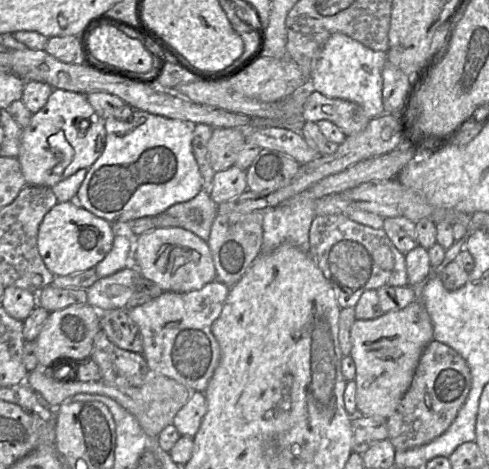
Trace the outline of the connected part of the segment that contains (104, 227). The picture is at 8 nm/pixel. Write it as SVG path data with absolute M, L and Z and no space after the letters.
M75 201L60 202L44 216L38 231L38 250L47 269L56 276L66 276L94 268L112 248L113 226L81 207Z

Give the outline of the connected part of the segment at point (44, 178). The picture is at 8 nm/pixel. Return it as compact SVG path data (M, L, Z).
M54 88L45 106L33 114L29 125L23 128L17 159L26 185L53 187L79 169L88 169L101 156L105 145L105 120L97 114L86 95Z

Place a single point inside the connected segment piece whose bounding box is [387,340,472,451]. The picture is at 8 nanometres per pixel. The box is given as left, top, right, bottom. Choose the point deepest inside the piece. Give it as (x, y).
(441, 383)

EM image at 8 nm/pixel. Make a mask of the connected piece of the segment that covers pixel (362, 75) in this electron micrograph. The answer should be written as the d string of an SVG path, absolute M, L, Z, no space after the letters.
M334 33L315 59L310 81L316 92L358 104L370 119L384 113L382 103L382 69L386 52L374 51L343 33Z

